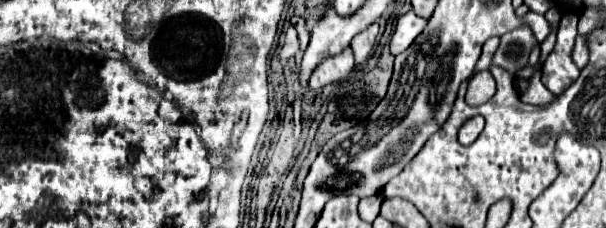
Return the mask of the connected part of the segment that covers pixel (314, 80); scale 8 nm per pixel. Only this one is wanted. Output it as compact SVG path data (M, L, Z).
M346 47L342 53L332 55L328 59L324 59L310 77L310 87L320 91L324 85L334 83L334 81L342 81L350 75L350 71L354 69L354 55L352 55L352 47Z

